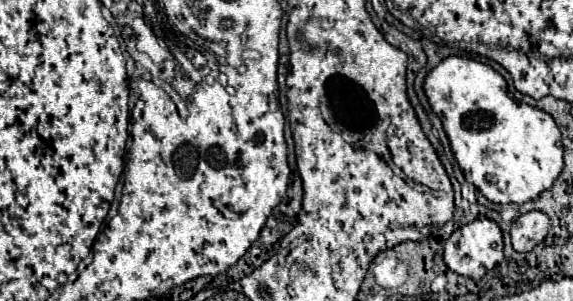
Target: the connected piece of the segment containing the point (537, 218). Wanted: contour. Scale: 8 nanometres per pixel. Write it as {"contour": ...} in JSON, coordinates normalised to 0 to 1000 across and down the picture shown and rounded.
{"contour":[[[925,701],[908,714],[890,761],[894,821],[901,834],[928,834],[956,774],[960,728],[946,701]]]}

